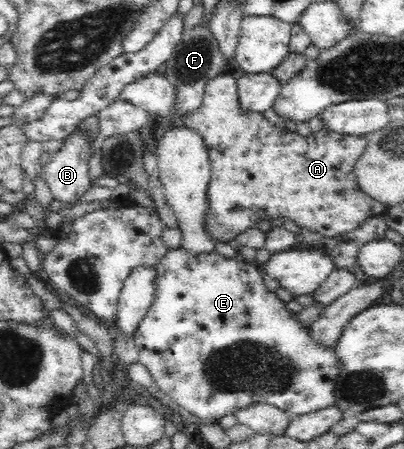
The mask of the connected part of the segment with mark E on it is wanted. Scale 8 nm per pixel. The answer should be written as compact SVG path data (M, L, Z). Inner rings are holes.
M179 247L165 253L165 256L157 263L156 271L156 298L139 322L133 339L139 351L138 361L147 367L159 390L177 402L183 410L187 410L201 420L217 422L221 417L233 415L237 410L256 402L276 406L288 412L291 417L336 406L336 378L339 377L340 368L335 349L323 346L322 342L316 342L316 338L310 334L309 327L297 321L295 313L289 311L286 304L265 287L259 265L255 262L243 261L239 257L228 259L218 254L217 251L207 254L191 254L188 250Z

